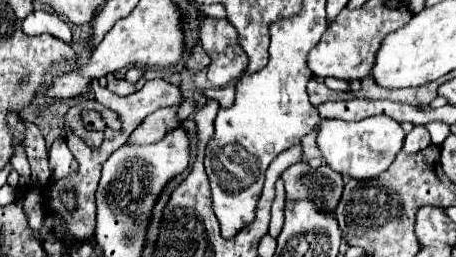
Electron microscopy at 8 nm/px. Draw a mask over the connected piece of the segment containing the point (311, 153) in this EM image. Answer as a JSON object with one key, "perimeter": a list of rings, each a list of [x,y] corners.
{"perimeter":[[[310,132],[302,138],[302,146],[304,146],[304,162],[308,162],[310,158],[320,158],[322,152],[318,152],[318,144],[316,144],[316,136],[318,132]]]}

